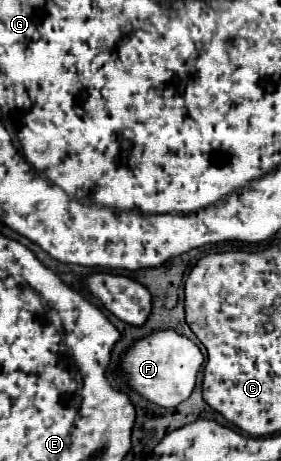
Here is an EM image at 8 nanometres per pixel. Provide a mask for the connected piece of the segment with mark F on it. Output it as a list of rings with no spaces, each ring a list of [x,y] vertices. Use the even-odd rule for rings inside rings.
[[[169,329],[169,331],[157,331],[147,339],[137,341],[135,347],[123,355],[119,371],[127,377],[129,385],[139,395],[147,397],[159,407],[171,409],[183,403],[193,393],[201,365],[203,365],[203,353],[199,351],[199,347],[187,337]]]

